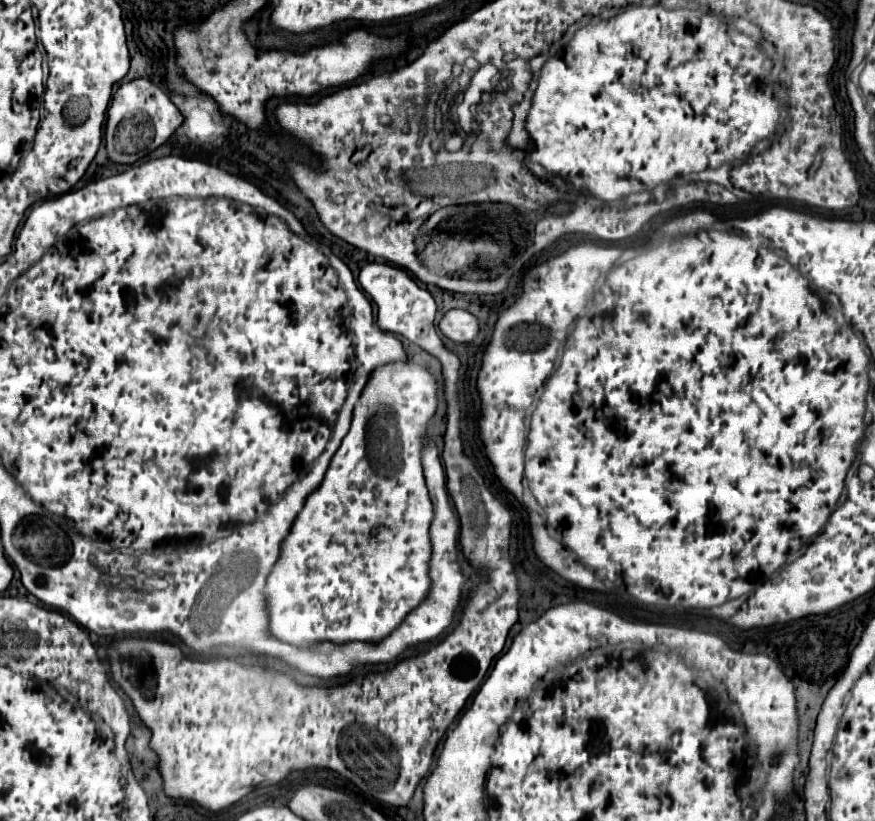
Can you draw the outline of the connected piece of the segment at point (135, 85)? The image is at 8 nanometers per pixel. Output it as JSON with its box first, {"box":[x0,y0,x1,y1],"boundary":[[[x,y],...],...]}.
{"box":[105,78,183,164],"boundary":[[[145,78],[121,84],[111,98],[105,124],[105,148],[107,156],[115,164],[139,164],[153,150],[169,140],[169,136],[181,126],[183,118],[169,96]]]}

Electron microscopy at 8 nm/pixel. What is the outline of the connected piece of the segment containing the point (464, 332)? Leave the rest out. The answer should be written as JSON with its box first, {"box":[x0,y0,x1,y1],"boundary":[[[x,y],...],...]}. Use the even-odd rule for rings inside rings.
{"box":[439,308,479,342],"boundary":[[[455,308],[445,312],[445,316],[439,322],[439,330],[453,342],[471,342],[479,332],[479,324],[477,318],[467,310]]]}

